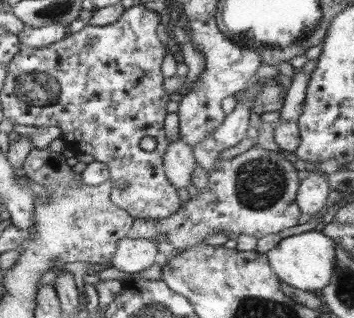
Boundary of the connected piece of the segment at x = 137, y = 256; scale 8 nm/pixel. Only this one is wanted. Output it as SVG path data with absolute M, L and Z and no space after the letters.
M123 238L109 264L129 274L143 272L160 261L157 244L153 240Z

